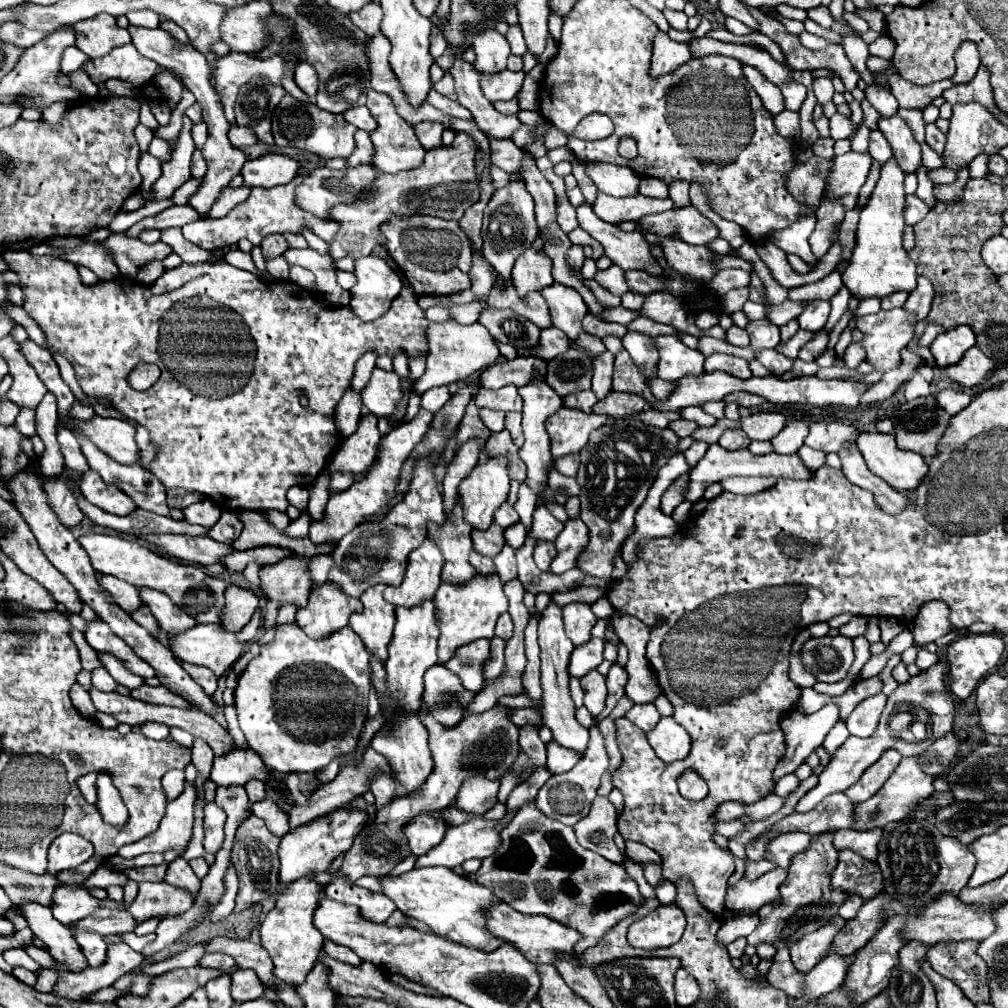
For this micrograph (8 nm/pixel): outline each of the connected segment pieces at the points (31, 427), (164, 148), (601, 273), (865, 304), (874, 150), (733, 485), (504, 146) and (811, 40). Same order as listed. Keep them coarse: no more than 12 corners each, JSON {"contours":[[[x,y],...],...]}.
{"contours":[[[21,408],[15,428],[25,438],[35,436],[35,410]],[[153,136],[149,144],[151,156],[167,162],[171,158],[171,144]],[[614,264],[595,280],[615,295],[627,292],[624,271]],[[879,298],[861,300],[857,316],[881,310]],[[879,130],[869,136],[869,154],[885,164],[893,152]],[[725,478],[723,490],[759,494],[775,478]],[[491,140],[491,162],[521,172],[521,152],[513,140]],[[807,30],[799,34],[801,42],[811,50],[821,50],[827,40],[809,34]]]}

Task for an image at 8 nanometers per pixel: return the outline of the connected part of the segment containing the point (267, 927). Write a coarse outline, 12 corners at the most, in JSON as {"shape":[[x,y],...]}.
{"shape":[[293,880],[261,922],[275,976],[301,984],[325,938],[313,924],[323,888]]}

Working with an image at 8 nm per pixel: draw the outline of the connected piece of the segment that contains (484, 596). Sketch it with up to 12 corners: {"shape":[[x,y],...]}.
{"shape":[[497,574],[443,582],[433,602],[439,662],[495,636],[507,598]]}

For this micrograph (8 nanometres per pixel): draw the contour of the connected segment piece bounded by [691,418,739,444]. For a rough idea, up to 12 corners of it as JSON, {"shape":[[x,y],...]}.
{"shape":[[719,420],[711,428],[697,428],[691,438],[713,444],[727,428],[737,428],[733,420]]}

